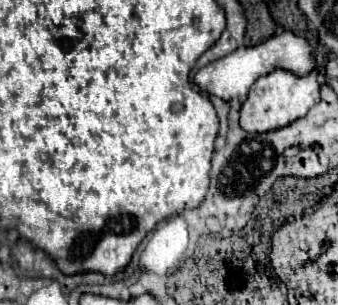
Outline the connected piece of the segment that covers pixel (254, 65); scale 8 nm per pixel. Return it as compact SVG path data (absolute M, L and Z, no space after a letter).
M284 30L280 34L274 34L266 42L260 42L256 46L248 46L248 48L238 48L236 52L220 58L220 60L214 60L212 64L208 64L208 66L204 66L202 70L196 72L194 82L206 94L220 96L224 102L230 102L230 100L244 102L246 96L248 96L250 86L260 76L266 76L266 74L274 72L276 68L288 70L294 76L306 76L308 72L312 72L314 70L314 60L312 60L310 44L304 38L298 38L296 34Z

